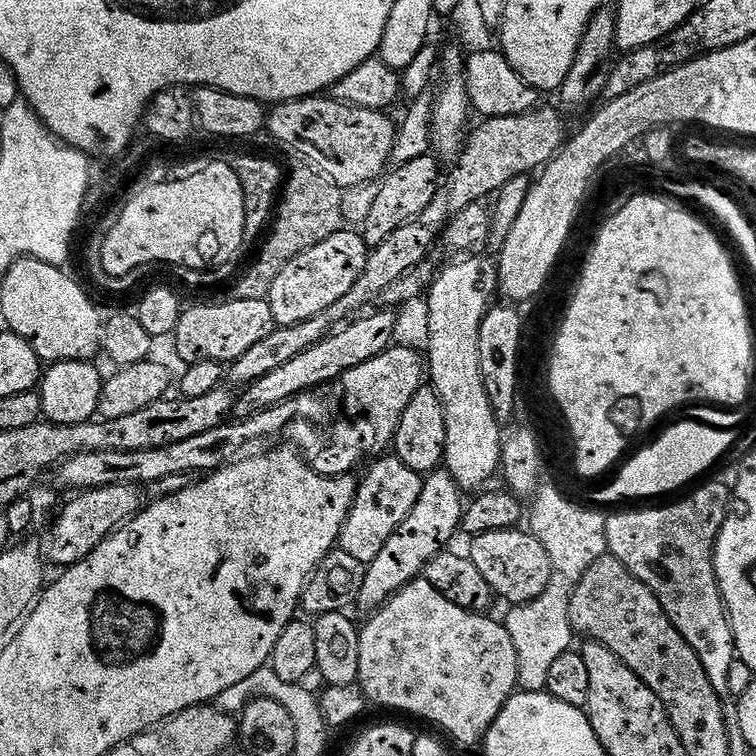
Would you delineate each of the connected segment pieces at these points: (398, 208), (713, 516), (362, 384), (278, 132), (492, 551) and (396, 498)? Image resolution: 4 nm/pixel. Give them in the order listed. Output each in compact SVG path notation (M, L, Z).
M432 154L414 158L410 162L399 165L395 169L397 172L392 177L389 175L379 185L374 206L370 206L370 214L362 225L362 235L368 245L375 246L386 242L386 238L390 238L390 234L394 234L394 230L402 230L402 226L417 220L438 199L442 192L442 181L446 176L446 172L440 169L439 162L441 163Z
M707 484L697 487L691 495L684 498L689 500L672 504L669 508L648 506L645 507L648 508L645 512L617 511L620 512L617 516L607 517L606 534L609 553L621 560L660 599L682 638L686 638L688 645L698 654L714 690L724 698L730 693L730 666L734 666L738 653L736 635L732 632L732 622L728 619L728 609L724 606L724 595L721 594L720 584L716 580L714 557L716 539L724 528L724 521L730 515L730 488L724 484Z
M393 346L370 362L358 366L354 373L355 387L358 389L361 410L368 410L378 430L378 440L385 446L391 445L394 433L403 418L403 412L416 396L416 392L426 384L426 360L415 347Z
M320 96L286 100L273 108L276 109L273 112L271 109L266 120L267 131L272 131L274 139L289 144L303 159L318 165L341 188L363 188L385 175L384 167L392 160L398 131L387 111L352 108L349 104Z
M515 527L498 529L477 535L472 541L470 559L482 576L486 578L493 593L504 600L509 600L509 605L531 604L544 595L550 585L552 576L552 560L546 546L538 537L533 536L528 530L517 530Z
M395 454L381 455L376 465L359 481L350 514L340 531L339 547L369 565L382 553L391 536L407 520L422 494L425 477L406 466Z

